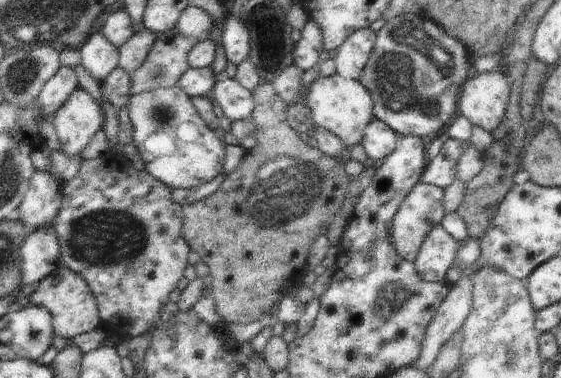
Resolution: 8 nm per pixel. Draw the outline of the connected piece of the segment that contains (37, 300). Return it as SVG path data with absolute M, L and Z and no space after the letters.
M57 265L55 271L37 283L35 291L29 296L29 301L33 306L44 307L51 313L55 336L60 335L72 340L102 324L95 296L86 279L65 266Z

